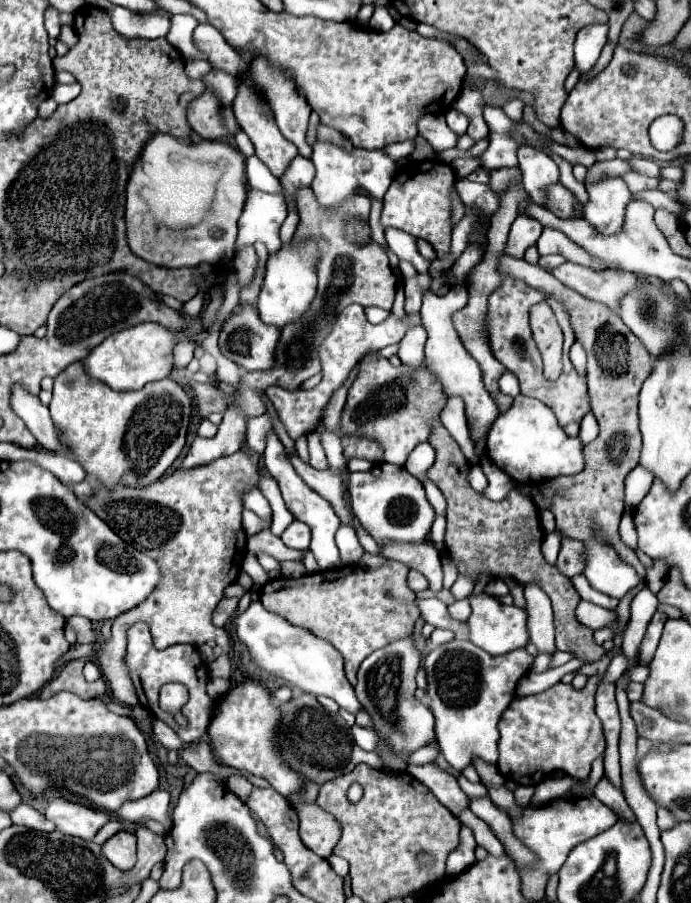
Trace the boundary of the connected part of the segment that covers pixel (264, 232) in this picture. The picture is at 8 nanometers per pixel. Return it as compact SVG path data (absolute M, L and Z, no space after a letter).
M251 190L239 218L239 236L235 252L241 248L263 242L269 254L277 254L281 248L279 228L287 216L287 206L283 196Z

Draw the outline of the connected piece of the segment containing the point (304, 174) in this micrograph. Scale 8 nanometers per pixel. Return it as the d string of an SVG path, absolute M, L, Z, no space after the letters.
M297 156L293 160L293 164L289 166L289 170L285 172L285 176L281 178L283 188L289 192L289 196L295 200L295 190L301 186L309 186L315 178L315 166L309 158Z

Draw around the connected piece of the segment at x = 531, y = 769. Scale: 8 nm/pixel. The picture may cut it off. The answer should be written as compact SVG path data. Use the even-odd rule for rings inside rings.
M591 676L579 696L571 684L559 682L537 696L515 698L499 720L499 772L515 784L537 786L551 772L563 770L575 780L571 794L587 796L589 790L585 788L585 780L589 778L591 764L605 752L601 720L595 714L595 690L599 680L599 676ZM575 702L585 704L585 708L577 708Z

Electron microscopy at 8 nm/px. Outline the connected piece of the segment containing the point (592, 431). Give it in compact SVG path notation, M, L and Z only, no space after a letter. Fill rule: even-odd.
M587 412L587 414L583 416L583 420L581 420L581 432L579 432L579 440L581 440L583 444L587 444L587 442L591 442L593 438L597 438L597 434L599 434L597 420L595 420L595 416L593 416L591 412Z

